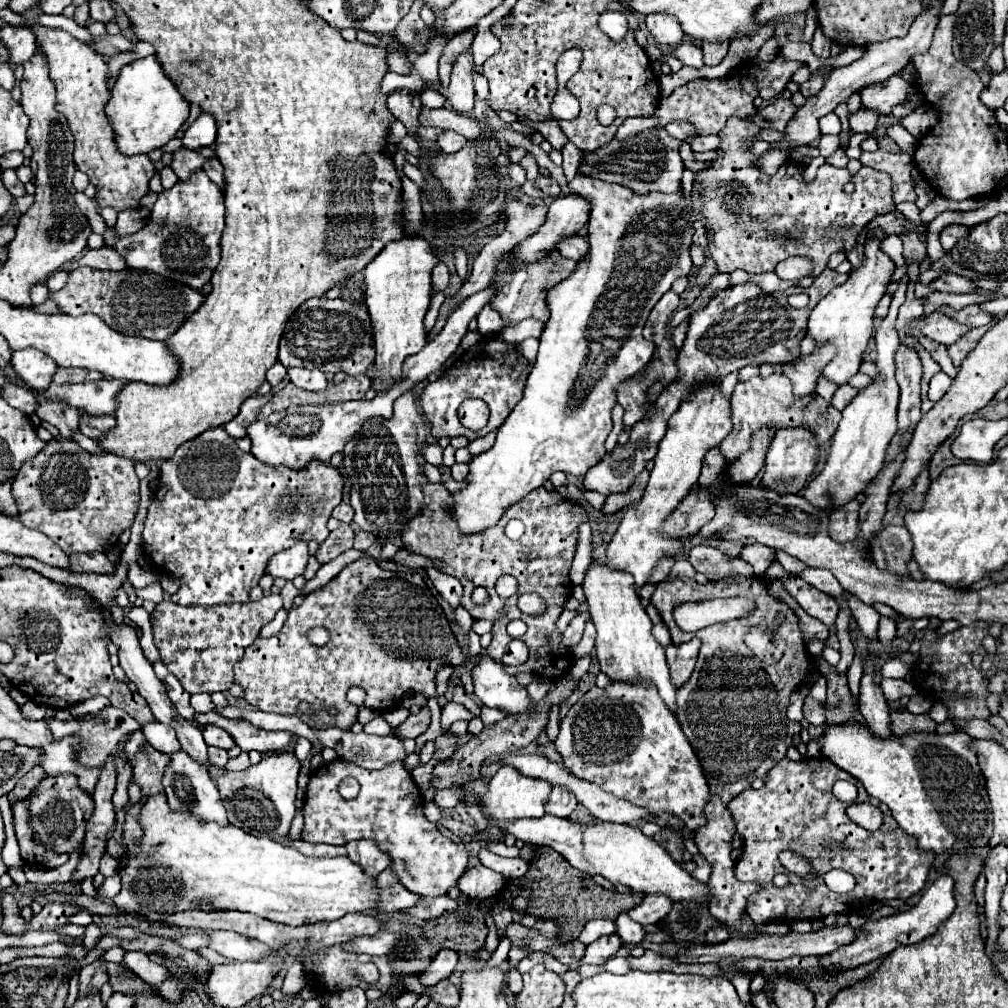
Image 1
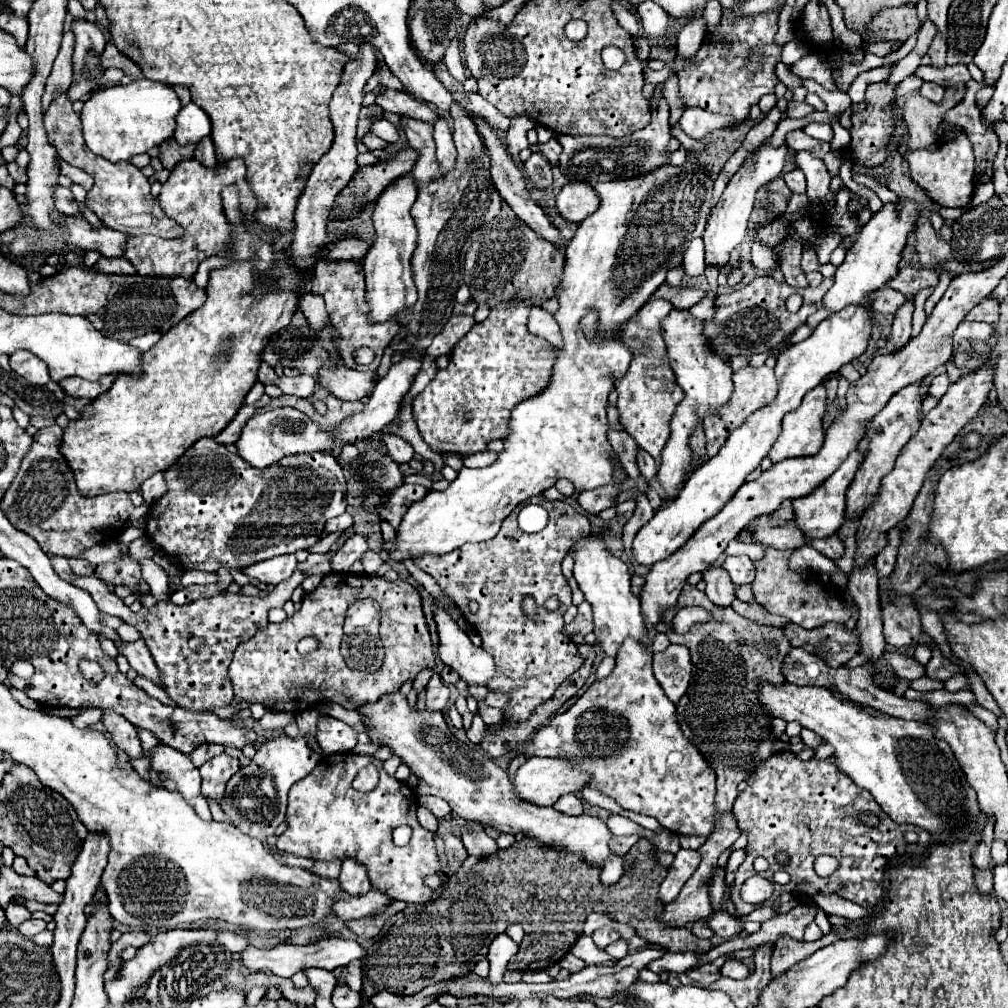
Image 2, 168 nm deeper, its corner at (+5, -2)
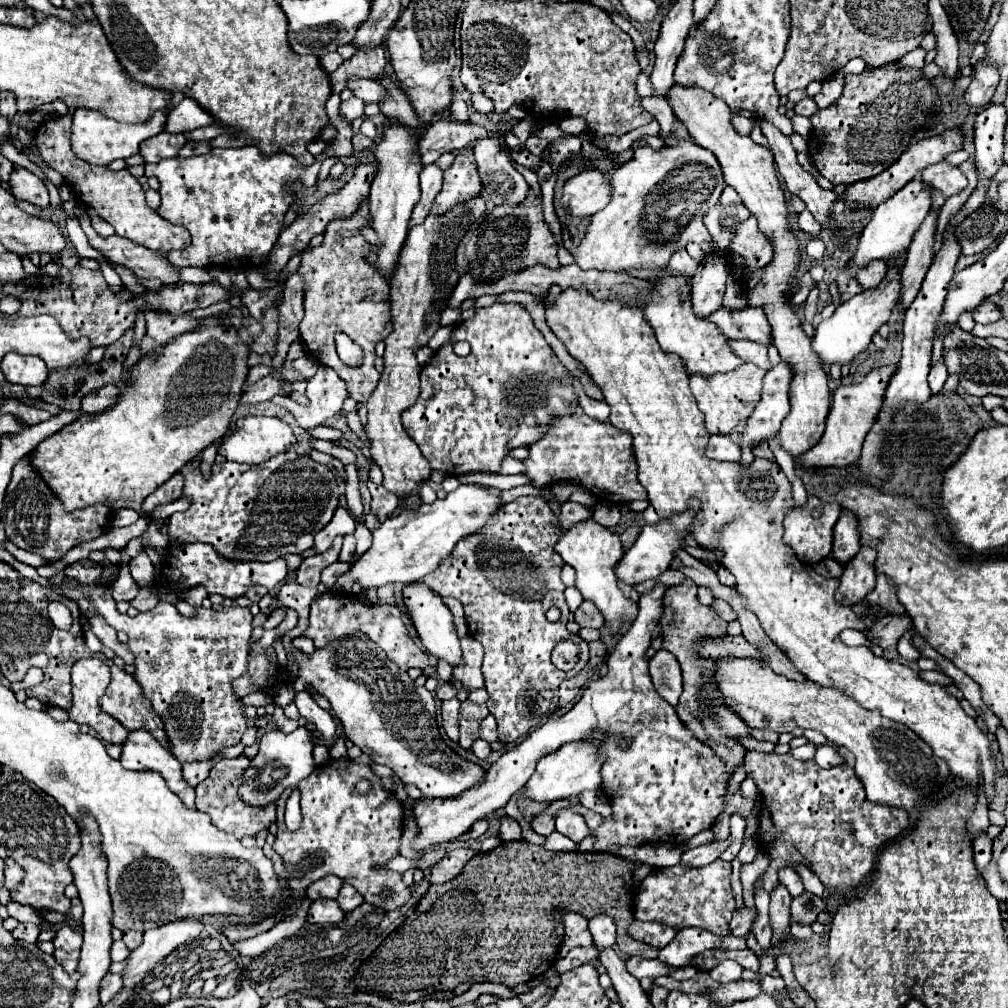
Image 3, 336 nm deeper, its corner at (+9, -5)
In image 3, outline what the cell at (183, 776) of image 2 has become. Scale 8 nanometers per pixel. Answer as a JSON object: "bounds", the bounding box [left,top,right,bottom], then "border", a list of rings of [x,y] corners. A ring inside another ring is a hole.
{"bounds":[119,730,195,808],"border":[[[131,730],[125,744],[121,744],[119,762],[129,770],[155,770],[167,782],[167,788],[175,792],[187,808],[195,808],[195,790],[185,784],[181,776],[181,764],[163,748],[147,730]]]}

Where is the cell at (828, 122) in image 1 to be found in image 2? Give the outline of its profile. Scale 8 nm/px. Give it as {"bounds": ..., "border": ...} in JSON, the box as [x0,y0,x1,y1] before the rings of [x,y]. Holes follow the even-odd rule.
{"bounds":[803,123,833,141],"border":[[[809,123],[803,131],[813,139],[821,139],[821,141],[833,139],[833,127],[827,125],[827,123]]]}

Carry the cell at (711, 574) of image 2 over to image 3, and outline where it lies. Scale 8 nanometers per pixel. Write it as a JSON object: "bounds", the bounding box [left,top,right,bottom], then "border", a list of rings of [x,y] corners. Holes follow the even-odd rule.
{"bounds":[713,600,737,622],"border":[[[715,600],[715,604],[713,604],[713,610],[715,612],[719,612],[719,616],[723,618],[723,620],[727,620],[727,622],[731,622],[731,620],[737,620],[737,614],[735,614],[735,610],[727,604],[727,602],[723,602],[723,600]]]}

